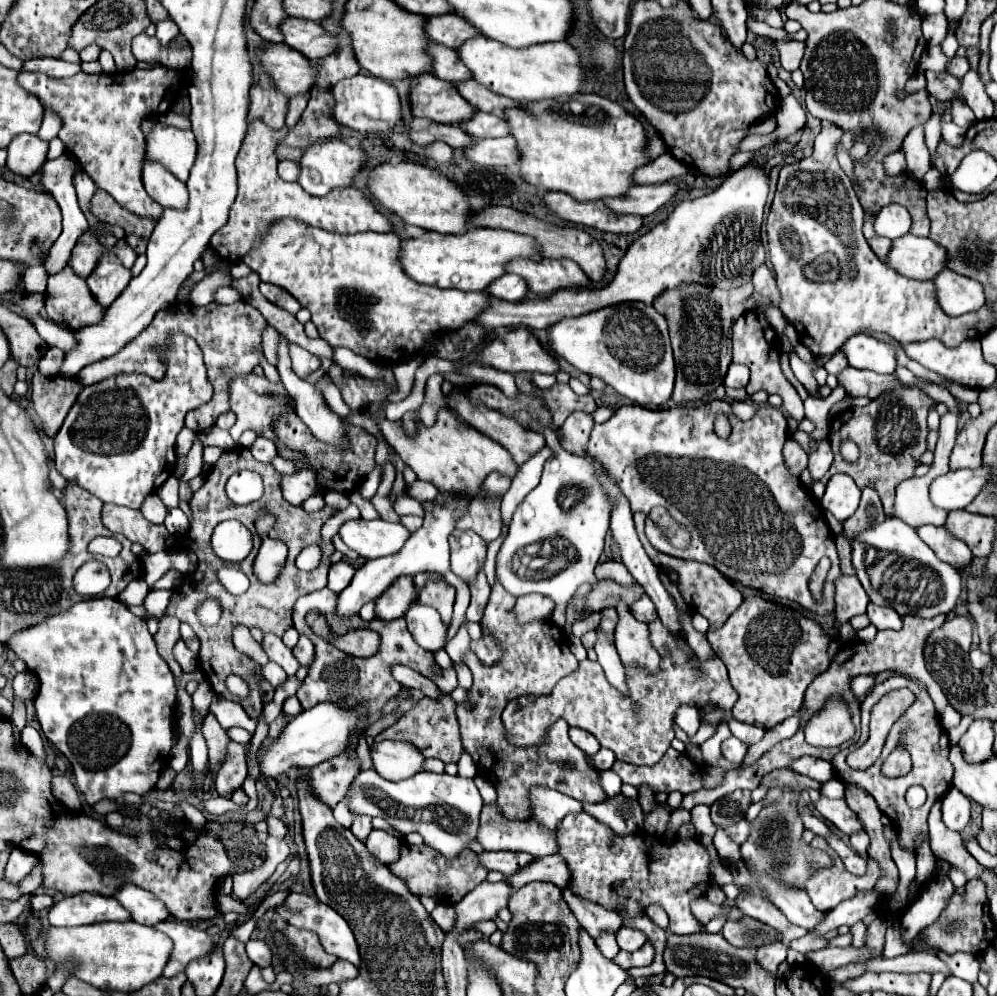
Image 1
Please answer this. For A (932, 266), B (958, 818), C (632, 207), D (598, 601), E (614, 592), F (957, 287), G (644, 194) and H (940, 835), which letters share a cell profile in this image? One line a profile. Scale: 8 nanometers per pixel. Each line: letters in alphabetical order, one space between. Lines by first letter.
A
B
C G
D E
F
H

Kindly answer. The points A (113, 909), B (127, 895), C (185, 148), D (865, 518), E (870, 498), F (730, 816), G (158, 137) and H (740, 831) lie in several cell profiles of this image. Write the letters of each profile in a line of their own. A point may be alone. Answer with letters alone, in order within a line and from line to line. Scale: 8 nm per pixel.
A
B
C G
D E
F
H

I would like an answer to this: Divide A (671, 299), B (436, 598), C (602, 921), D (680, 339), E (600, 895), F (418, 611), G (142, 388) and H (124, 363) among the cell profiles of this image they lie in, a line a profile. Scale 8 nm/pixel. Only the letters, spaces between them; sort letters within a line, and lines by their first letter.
A D
B
C
E
F
G
H

